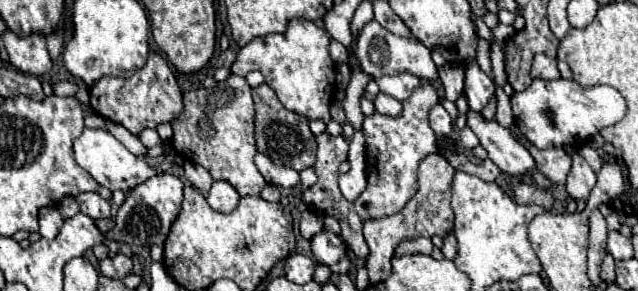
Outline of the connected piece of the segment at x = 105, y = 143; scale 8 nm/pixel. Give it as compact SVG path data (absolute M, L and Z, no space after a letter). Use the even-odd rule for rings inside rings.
M84 128L84 132L80 134L80 138L74 140L74 158L76 162L104 188L108 188L110 192L114 190L122 190L122 192L130 192L132 188L140 186L142 182L146 182L148 178L156 176L156 168L152 168L146 160L136 158L124 144L120 144L110 132L106 130L92 130L92 128Z

